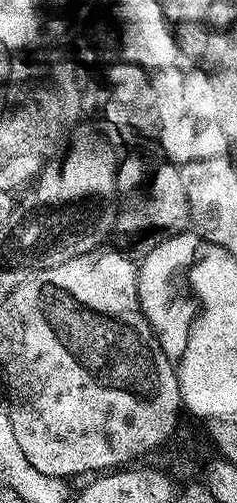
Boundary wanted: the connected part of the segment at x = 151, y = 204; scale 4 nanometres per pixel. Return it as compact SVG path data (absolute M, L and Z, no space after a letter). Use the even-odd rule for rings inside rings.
M123 156L118 162L114 187L117 201L113 228L117 232L118 229L122 233L146 233L149 229L182 231L190 225L188 195L184 195L177 164L162 159L150 173L150 165L144 158Z

